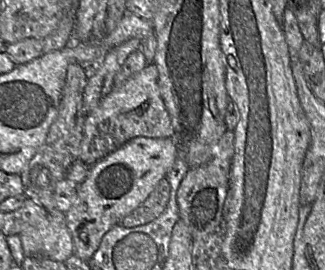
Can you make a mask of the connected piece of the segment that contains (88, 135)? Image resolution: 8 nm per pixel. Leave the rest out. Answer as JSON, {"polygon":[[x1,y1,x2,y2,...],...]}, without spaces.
{"polygon":[[154,62,148,63,122,85,112,88,86,116,79,158,91,167,136,137,171,138,174,133,159,87,157,66]]}

